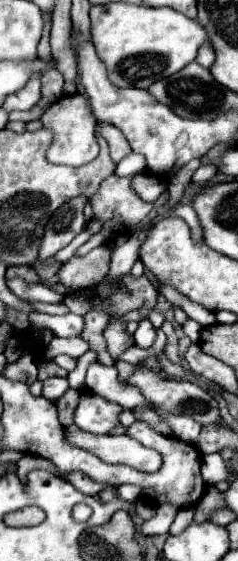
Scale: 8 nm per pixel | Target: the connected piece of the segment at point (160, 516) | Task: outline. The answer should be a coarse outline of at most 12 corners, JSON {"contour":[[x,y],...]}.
{"contour":[[158,507],[152,519],[142,523],[142,535],[168,533],[178,509]]}

